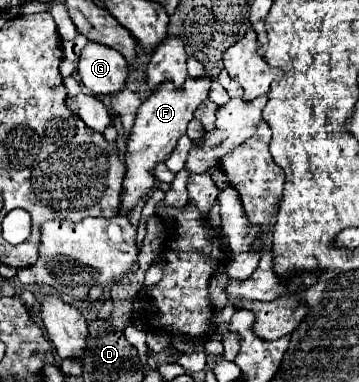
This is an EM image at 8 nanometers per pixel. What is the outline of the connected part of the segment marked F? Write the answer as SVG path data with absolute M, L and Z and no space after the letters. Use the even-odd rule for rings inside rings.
M212 75L202 77L186 77L186 83L182 89L174 87L172 81L164 81L158 85L148 99L142 101L142 105L136 111L136 121L132 127L132 135L128 137L126 145L126 179L124 179L124 191L122 191L122 209L130 211L154 185L154 173L152 169L156 163L164 161L170 151L176 147L176 141L186 133L186 125L192 121L194 111L202 101L208 99Z

